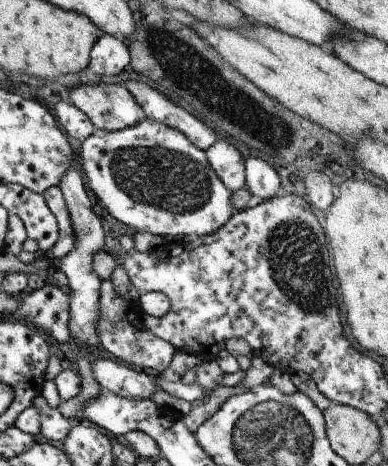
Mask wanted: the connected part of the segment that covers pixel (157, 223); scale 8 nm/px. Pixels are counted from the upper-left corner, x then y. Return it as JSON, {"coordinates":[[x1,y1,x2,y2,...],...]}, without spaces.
{"coordinates":[[146,116,135,125,124,127,119,131,108,131,96,128,88,138,81,141,78,147,78,156,79,164,81,165,80,169,84,172,88,190,94,194,101,206,106,208,106,212,108,212,114,220,118,220,118,222,124,224,124,226,134,228,137,232,150,232,150,234,158,234,170,239,187,238,189,234,196,234,199,237,215,233,234,213,233,206,231,205,232,192,230,192,214,174,212,167,208,164,207,158,205,157,205,151,194,146,181,132,175,131,174,128,167,127,165,124,159,123]]}

